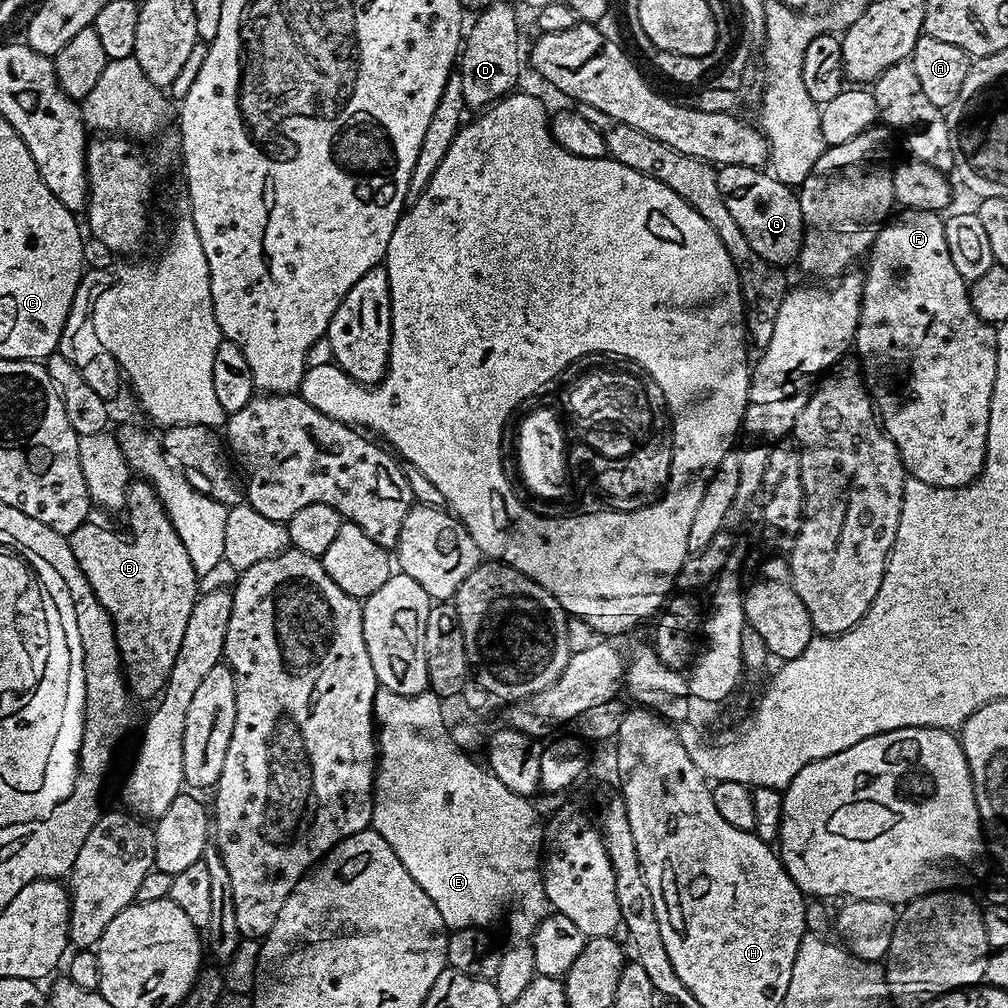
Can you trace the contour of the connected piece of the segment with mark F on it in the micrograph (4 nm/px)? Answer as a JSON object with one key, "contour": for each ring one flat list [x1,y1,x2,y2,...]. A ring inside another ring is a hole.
{"contour":[[913,208,901,211,899,214,901,216,893,215,877,231,876,240,866,253,868,269,862,272,864,289,860,299,860,317,858,318,858,330,854,341,854,352,860,355,858,364,862,369,866,387,874,401,878,419,884,433,894,442,894,446,904,463,905,473,935,488,965,488,984,470,984,455,988,449,990,398,996,377,996,328,986,323,982,318,978,318,978,314,970,302,968,297,969,281,964,280,962,274,958,274,954,261,950,258,950,250,946,246,944,220,935,212,914,210]]}

